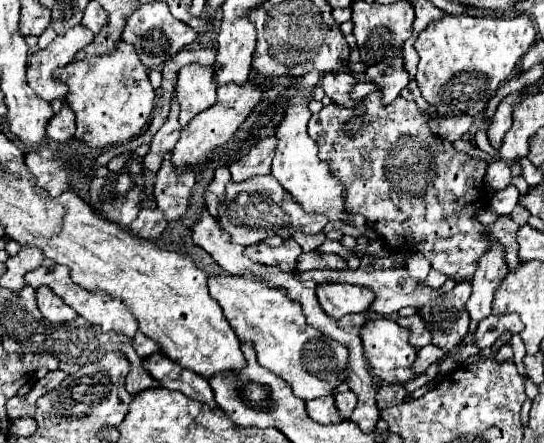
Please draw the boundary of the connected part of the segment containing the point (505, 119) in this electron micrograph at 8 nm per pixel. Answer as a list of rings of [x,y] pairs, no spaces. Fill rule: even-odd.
[[[508,95],[500,101],[494,117],[492,117],[492,125],[488,129],[488,141],[494,149],[500,149],[502,145],[502,137],[504,133],[512,127],[512,107],[514,103],[520,99],[520,95]]]

